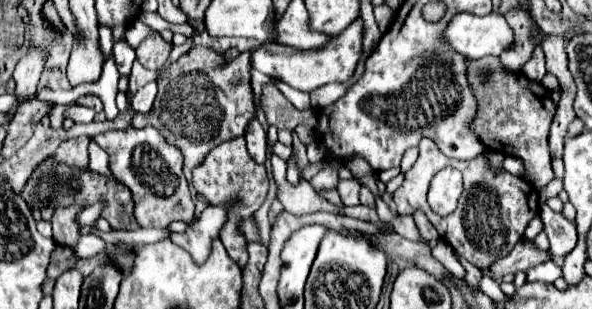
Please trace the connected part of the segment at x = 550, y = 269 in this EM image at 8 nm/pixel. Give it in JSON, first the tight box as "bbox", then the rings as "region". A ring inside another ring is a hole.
{"bbox":[528,262,562,282],"region":[[[548,262],[548,264],[540,264],[540,266],[534,266],[530,268],[528,272],[528,282],[554,282],[562,276],[562,268],[556,264],[556,262]]]}

